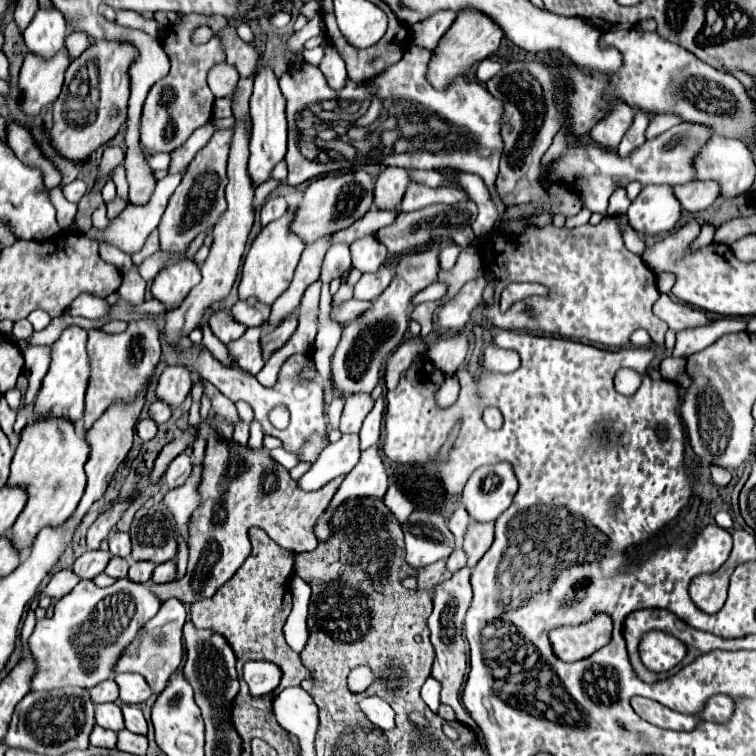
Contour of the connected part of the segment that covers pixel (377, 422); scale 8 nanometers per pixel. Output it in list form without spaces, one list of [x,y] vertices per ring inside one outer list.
[[[379,397],[375,401],[375,407],[369,411],[369,415],[363,421],[363,427],[361,427],[361,433],[359,433],[361,435],[361,449],[367,449],[367,447],[371,447],[373,443],[379,441],[383,409],[385,409],[385,401],[383,401],[383,397]]]

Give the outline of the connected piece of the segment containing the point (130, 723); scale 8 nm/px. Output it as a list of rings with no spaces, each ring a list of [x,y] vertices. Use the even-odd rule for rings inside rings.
[[[123,707],[123,717],[125,717],[125,729],[129,729],[131,733],[139,733],[139,735],[147,735],[147,721],[141,713],[139,707]]]

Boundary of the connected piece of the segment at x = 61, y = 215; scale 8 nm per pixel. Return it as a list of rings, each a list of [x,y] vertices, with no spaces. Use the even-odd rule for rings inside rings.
[[[61,187],[47,189],[51,203],[56,209],[56,219],[61,230],[67,229],[74,221],[78,204],[66,200]]]

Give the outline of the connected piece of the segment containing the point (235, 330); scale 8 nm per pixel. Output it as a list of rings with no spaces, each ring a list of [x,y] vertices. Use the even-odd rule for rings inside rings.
[[[211,313],[209,317],[209,327],[211,331],[227,345],[229,341],[235,341],[239,339],[245,331],[247,331],[247,325],[239,325],[237,321],[231,321],[231,313]]]

